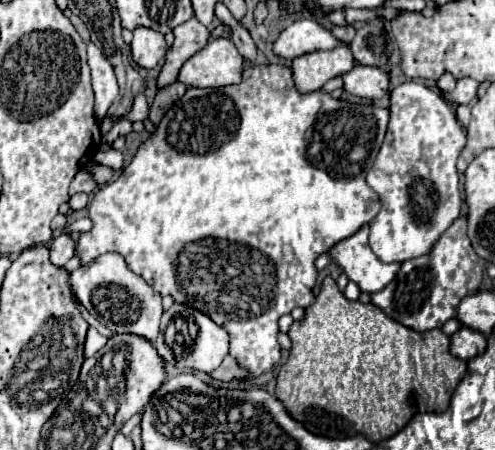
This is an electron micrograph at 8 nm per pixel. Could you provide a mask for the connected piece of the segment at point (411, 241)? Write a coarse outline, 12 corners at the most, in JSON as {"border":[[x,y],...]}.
{"border":[[421,83],[391,91],[367,173],[383,263],[427,255],[461,215],[465,131]]}

